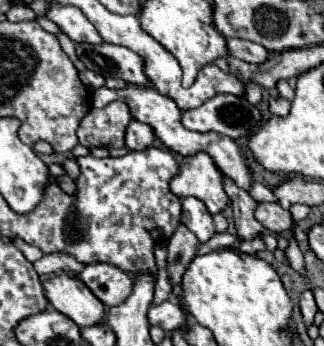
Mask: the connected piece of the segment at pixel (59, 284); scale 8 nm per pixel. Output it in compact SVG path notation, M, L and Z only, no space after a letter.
M71 272L49 276L41 282L45 298L53 308L67 318L75 320L77 326L91 326L103 322L103 304L93 292Z

